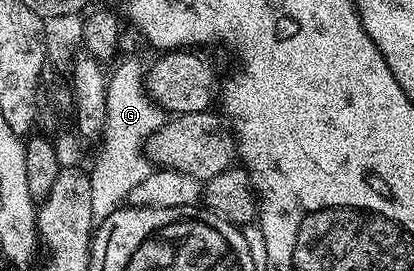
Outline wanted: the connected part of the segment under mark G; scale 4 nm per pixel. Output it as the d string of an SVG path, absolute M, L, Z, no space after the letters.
M128 57L112 73L109 74L105 91L105 123L102 132L102 153L99 155L93 169L90 169L92 221L97 227L108 219L112 213L129 198L134 187L148 178L152 172L152 163L145 153L145 142L151 133L159 130L166 120L166 113L145 89L145 68L138 61L139 58Z

